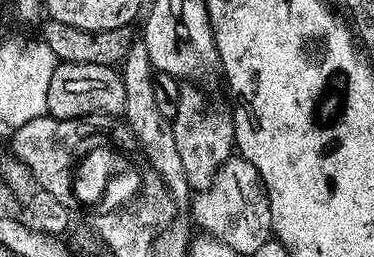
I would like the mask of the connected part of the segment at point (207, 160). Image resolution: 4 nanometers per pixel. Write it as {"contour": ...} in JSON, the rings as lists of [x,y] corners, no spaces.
{"contour":[[[193,84],[180,87],[177,113],[171,121],[186,181],[195,192],[203,191],[212,184],[217,170],[231,159],[236,149],[234,117],[228,111],[205,110],[205,100],[196,88],[198,87]]]}

